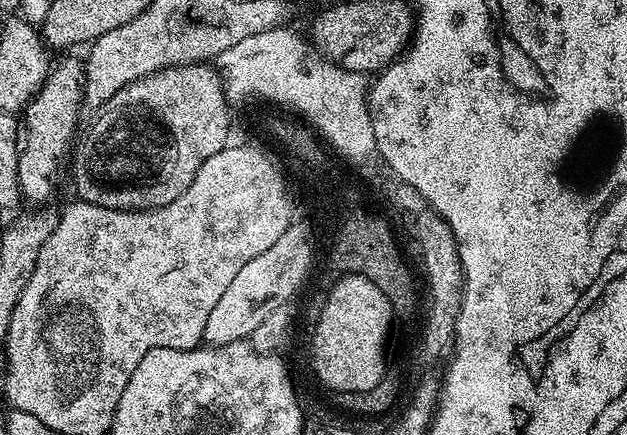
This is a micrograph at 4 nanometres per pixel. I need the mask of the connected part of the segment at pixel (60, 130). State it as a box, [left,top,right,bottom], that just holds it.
[18,60,84,202]

